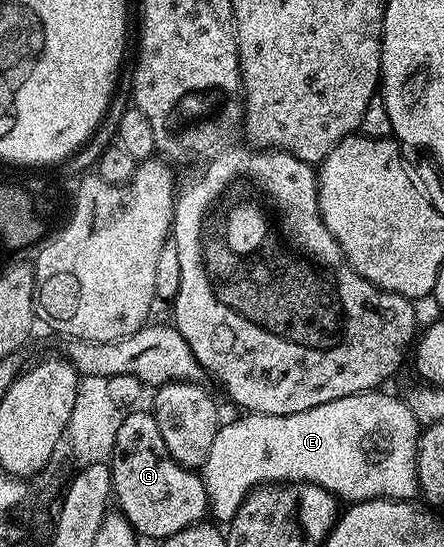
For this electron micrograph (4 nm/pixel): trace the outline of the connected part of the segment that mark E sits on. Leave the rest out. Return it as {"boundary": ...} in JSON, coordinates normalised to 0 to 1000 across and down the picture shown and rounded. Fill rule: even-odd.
{"boundary":[[[858,711],[822,713],[818,720],[775,724],[766,731],[748,731],[739,739],[712,739],[712,746],[694,746],[694,753],[658,753],[649,761],[613,761],[610,757],[547,755],[545,764],[527,764],[520,771],[502,770],[486,790],[486,804],[477,804],[477,819],[468,819],[464,845],[450,856],[455,883],[464,887],[464,921],[471,941],[491,958],[516,958],[532,943],[541,921],[579,888],[601,885],[642,885],[649,881],[700,881],[730,892],[755,910],[782,920],[827,918],[840,910],[874,910],[881,914],[923,914],[944,901],[941,865],[937,863],[937,826],[941,824],[941,795],[946,777],[912,733],[885,728],[878,720],[860,720]]]}

